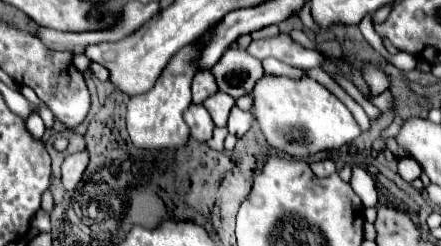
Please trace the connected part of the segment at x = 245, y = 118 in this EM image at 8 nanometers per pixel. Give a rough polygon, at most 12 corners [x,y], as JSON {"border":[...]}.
{"border":[[239,107],[231,109],[227,129],[235,137],[249,131],[251,111]]}

